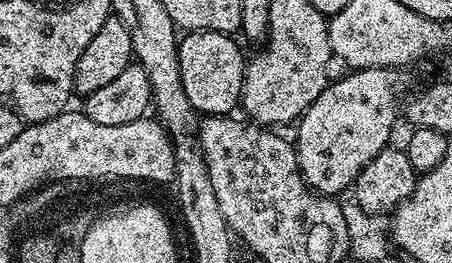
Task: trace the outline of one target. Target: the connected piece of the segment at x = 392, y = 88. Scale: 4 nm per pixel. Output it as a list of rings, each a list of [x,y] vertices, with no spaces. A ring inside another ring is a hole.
[[[355,69],[339,81],[331,80],[324,91],[311,103],[297,122],[298,166],[306,184],[315,193],[339,195],[353,186],[360,171],[381,149],[391,144],[394,124],[400,121],[400,102],[403,100],[402,73],[396,69]]]

